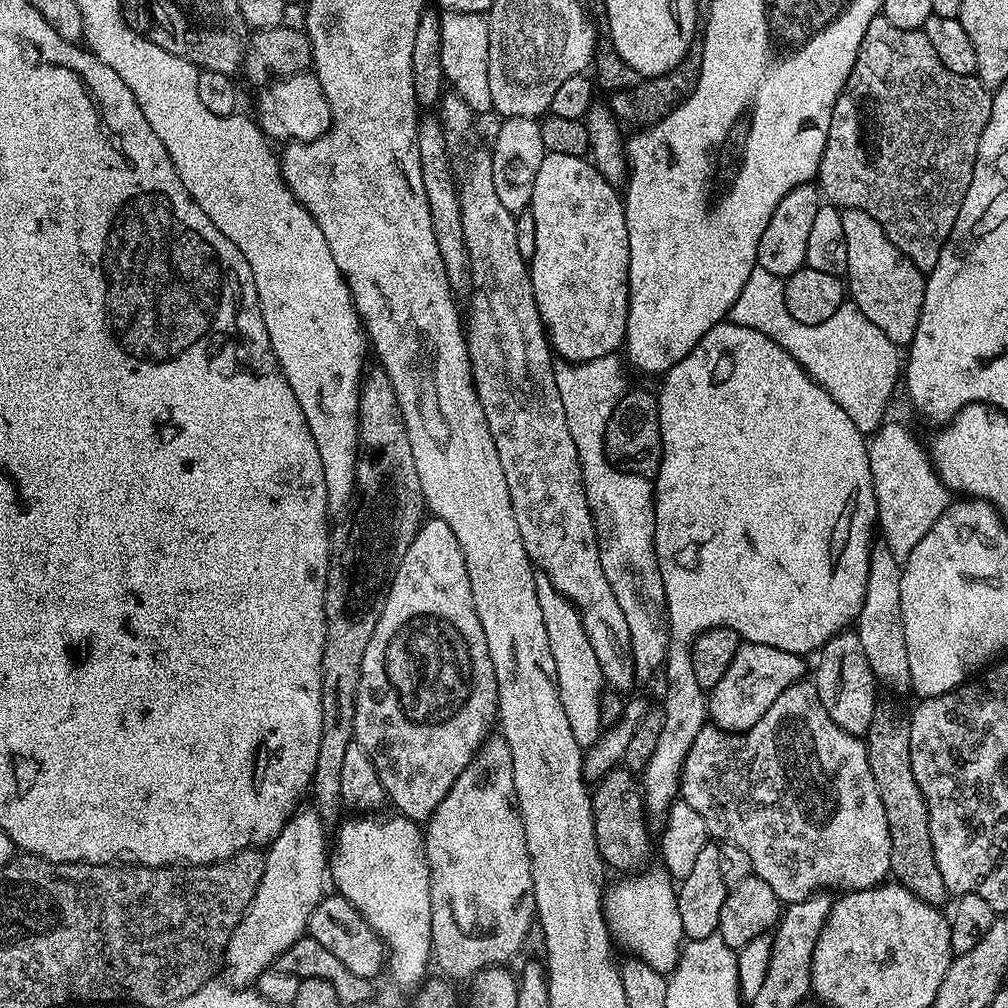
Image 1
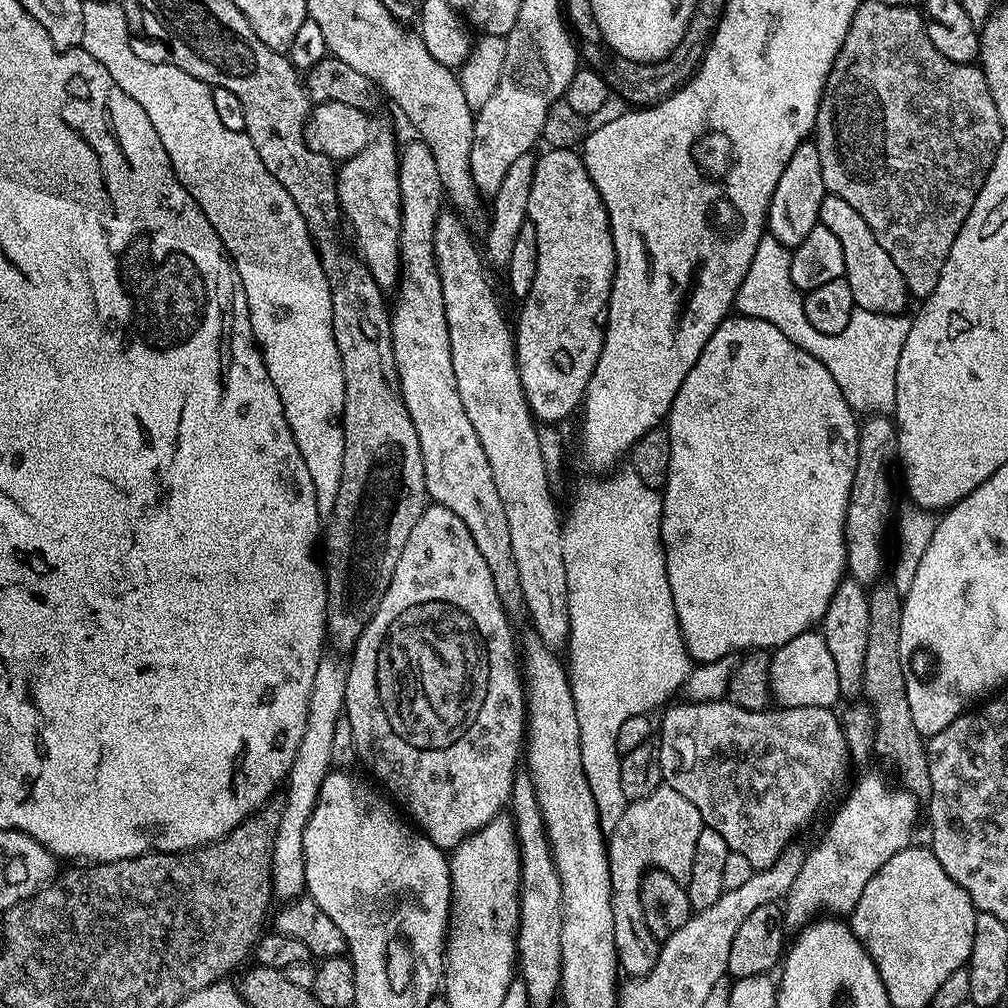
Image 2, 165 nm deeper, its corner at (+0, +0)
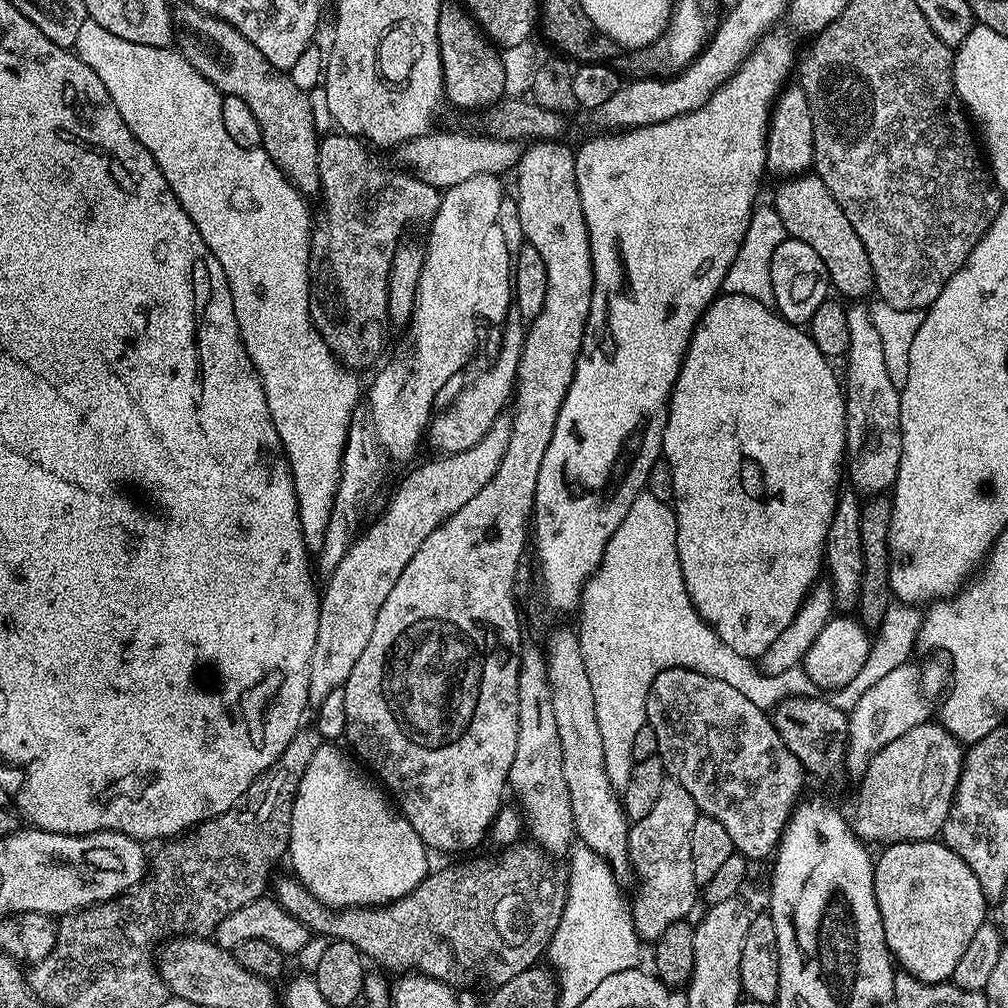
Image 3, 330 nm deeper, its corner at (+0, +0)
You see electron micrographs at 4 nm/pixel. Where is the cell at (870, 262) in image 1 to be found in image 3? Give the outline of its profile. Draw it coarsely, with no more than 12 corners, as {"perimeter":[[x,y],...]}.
{"perimeter":[[815,174],[785,179],[774,207],[841,297],[874,285],[870,254]]}

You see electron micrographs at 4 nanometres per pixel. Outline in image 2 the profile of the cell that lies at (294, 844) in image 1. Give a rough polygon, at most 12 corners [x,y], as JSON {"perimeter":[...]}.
{"perimeter":[[321,659],[274,834],[272,895],[305,891],[304,827],[334,768],[348,670]]}

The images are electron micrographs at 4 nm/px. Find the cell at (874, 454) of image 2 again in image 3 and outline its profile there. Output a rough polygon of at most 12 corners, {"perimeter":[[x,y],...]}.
{"perimeter":[[851,305],[846,476],[871,498],[895,485],[901,389],[871,311]]}

